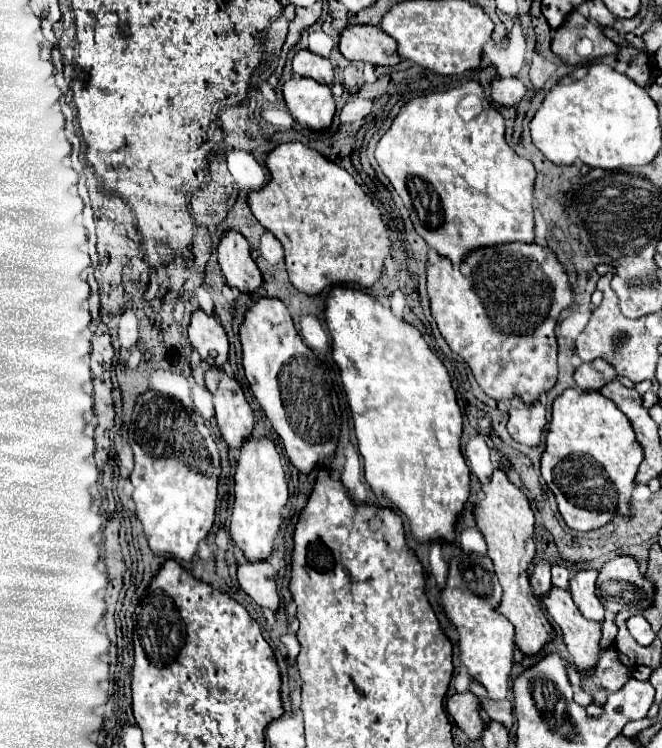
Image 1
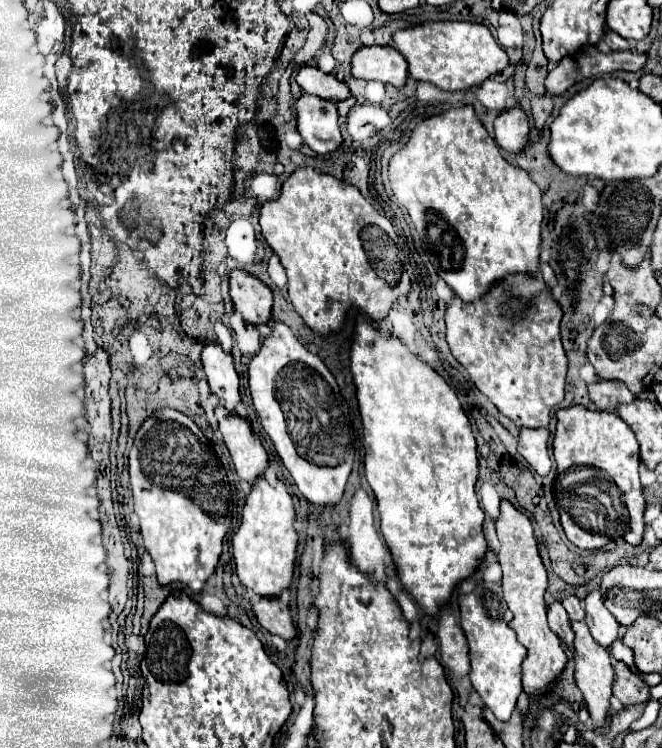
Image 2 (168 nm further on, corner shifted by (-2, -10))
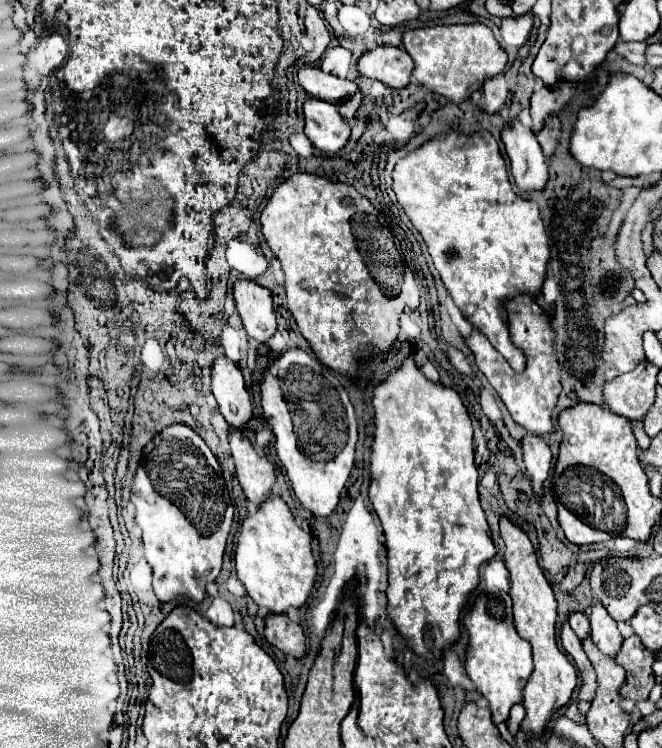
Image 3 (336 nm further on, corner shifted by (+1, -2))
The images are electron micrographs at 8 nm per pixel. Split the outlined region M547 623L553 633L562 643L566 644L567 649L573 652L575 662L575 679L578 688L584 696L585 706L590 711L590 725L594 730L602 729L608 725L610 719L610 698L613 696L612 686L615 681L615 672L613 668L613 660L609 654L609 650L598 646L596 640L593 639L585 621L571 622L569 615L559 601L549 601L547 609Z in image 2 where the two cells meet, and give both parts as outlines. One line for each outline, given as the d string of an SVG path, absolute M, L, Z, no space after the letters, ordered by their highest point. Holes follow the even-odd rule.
M549 601L547 609L547 623L553 633L556 633L557 638L562 643L566 644L570 652L575 652L573 641L575 639L574 631L572 630L569 615L559 601Z
M585 621L571 622L572 630L575 634L573 646L573 658L575 662L575 679L578 688L584 696L585 706L590 711L590 725L594 730L602 729L608 725L610 719L610 698L613 696L612 686L615 681L615 672L613 668L613 660L609 654L609 650L598 646L596 640L593 639Z

